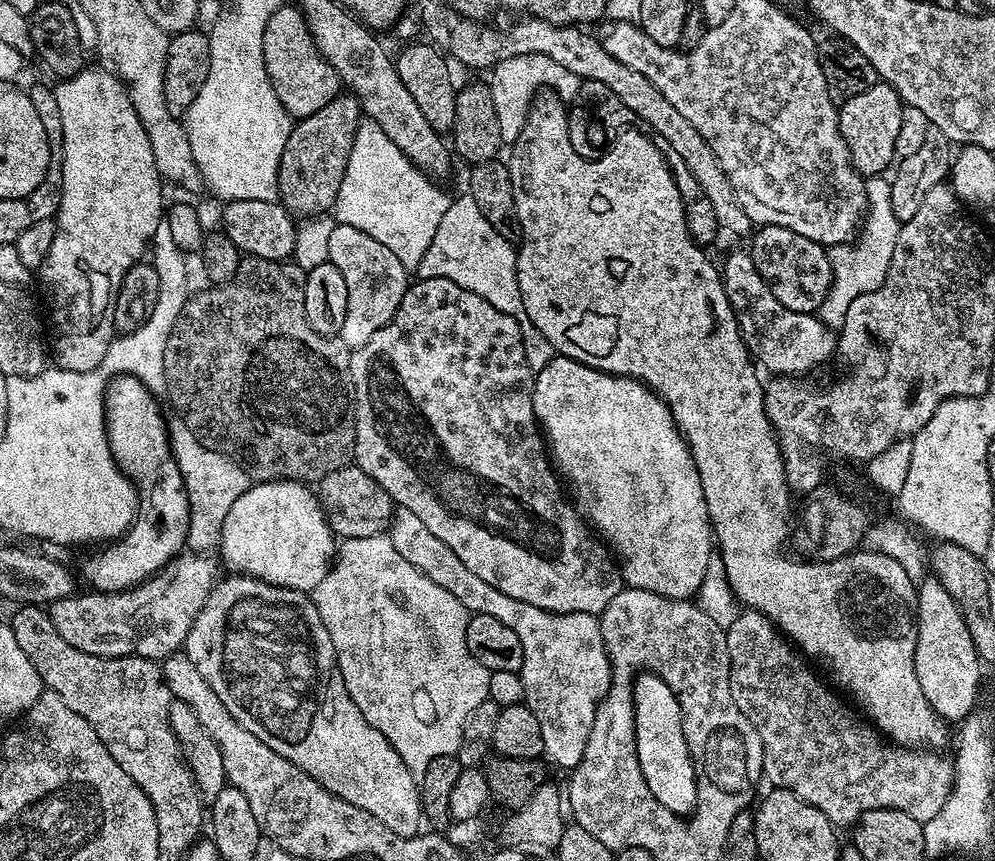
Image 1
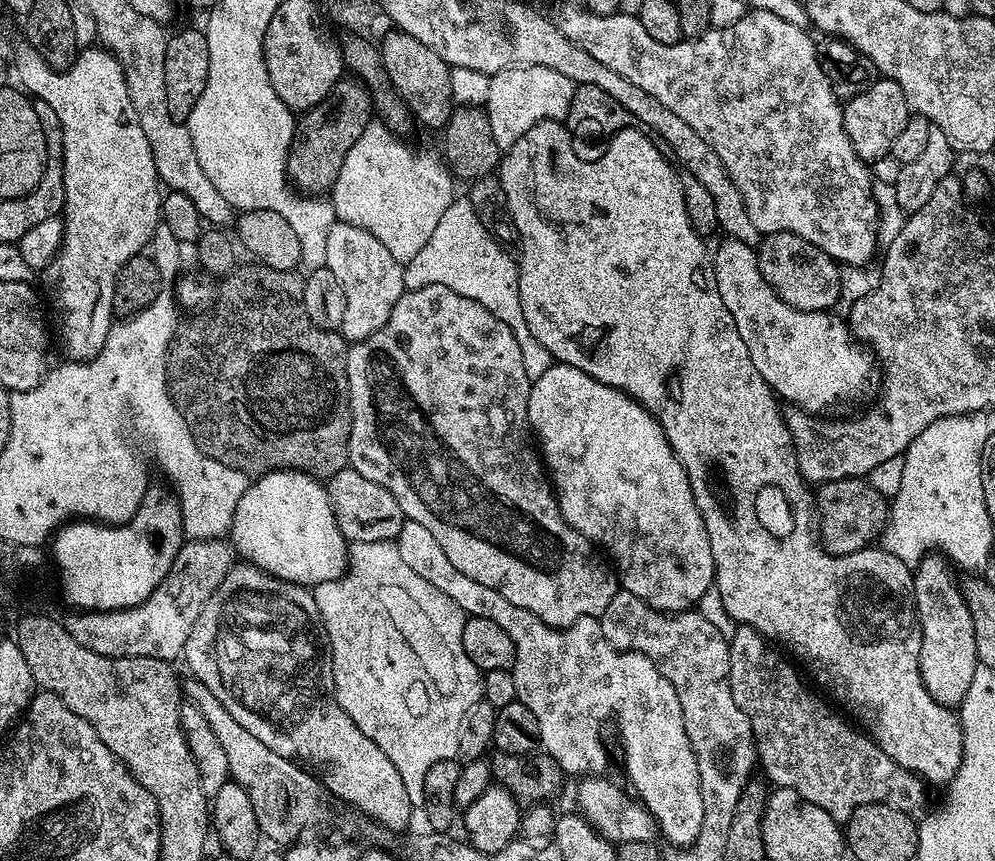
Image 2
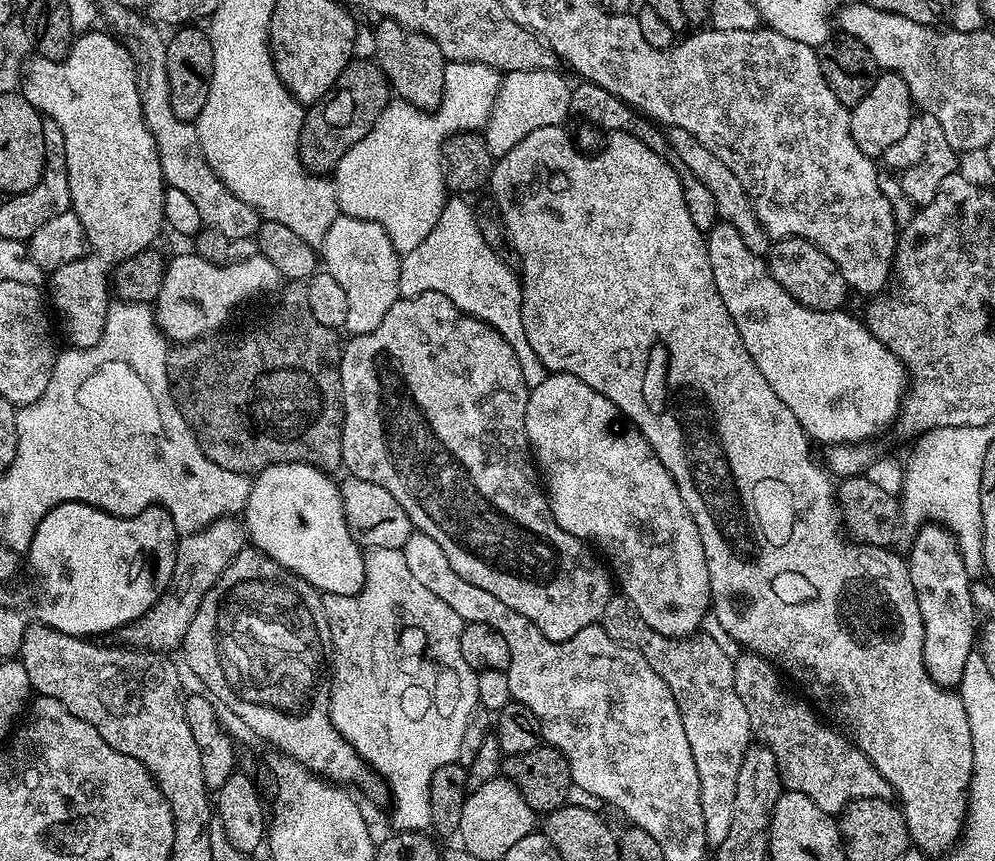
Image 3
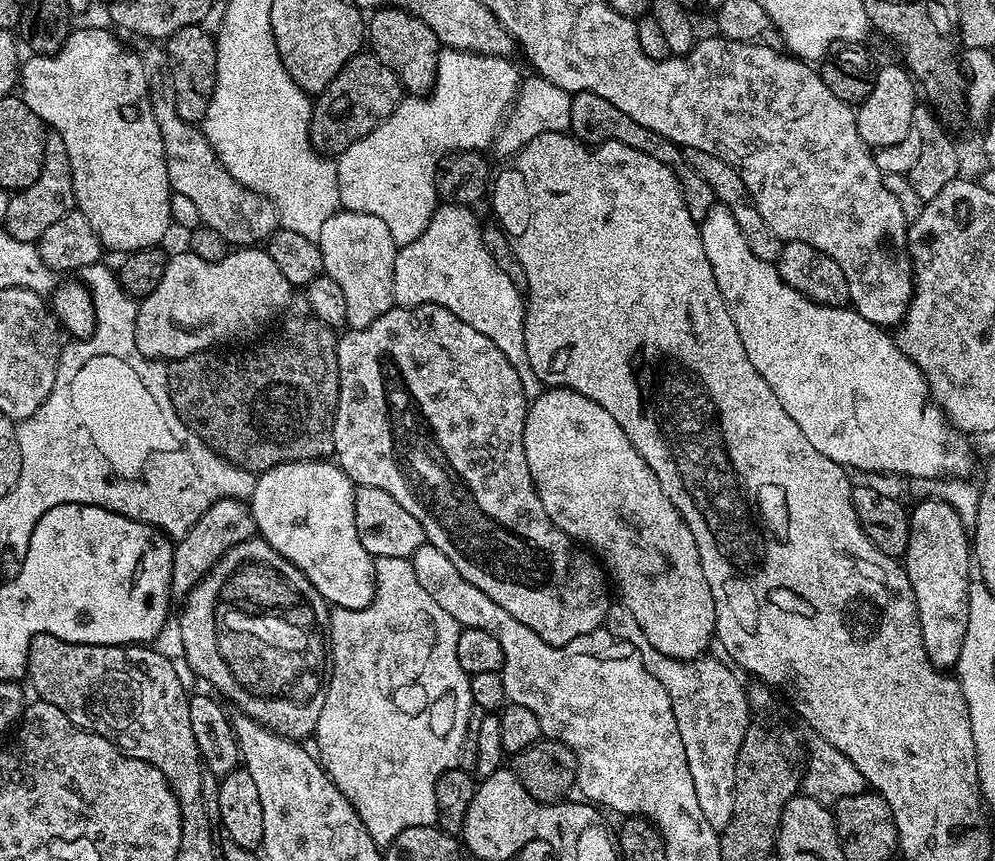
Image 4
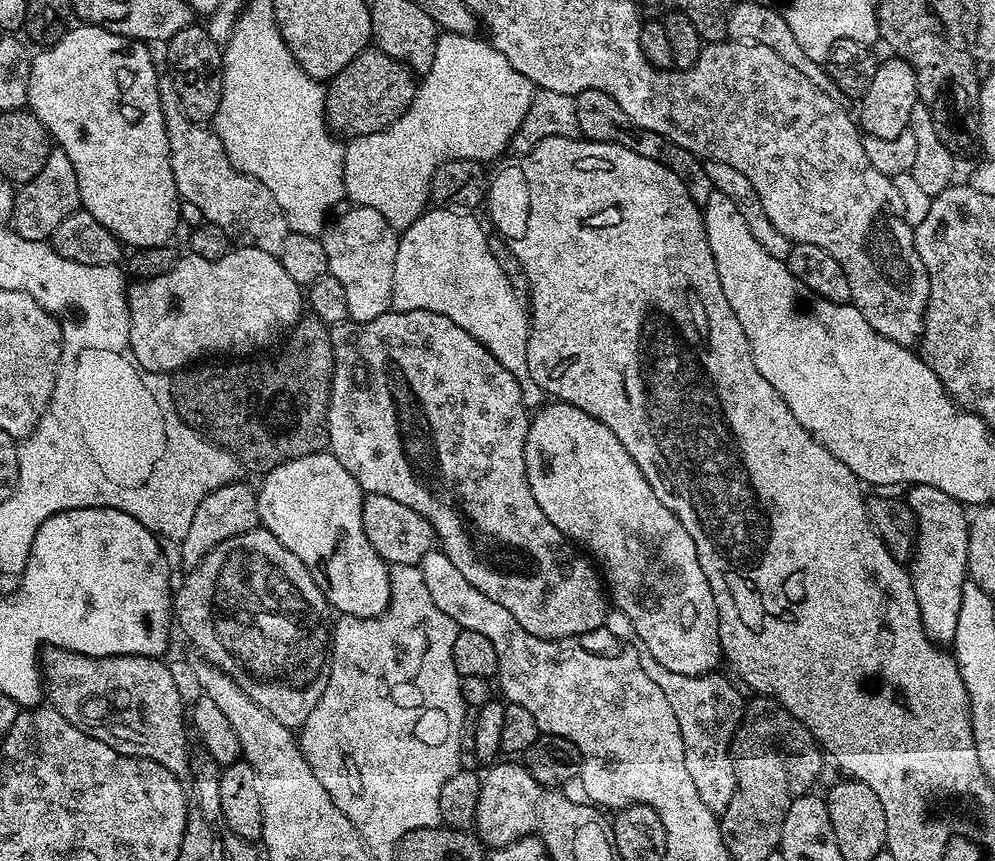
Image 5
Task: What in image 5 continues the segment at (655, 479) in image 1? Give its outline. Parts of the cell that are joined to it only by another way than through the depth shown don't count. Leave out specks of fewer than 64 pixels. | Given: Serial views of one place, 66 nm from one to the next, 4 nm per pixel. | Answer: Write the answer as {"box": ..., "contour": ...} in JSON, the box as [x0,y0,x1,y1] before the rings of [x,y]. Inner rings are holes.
{"box":[524,402,722,676],"contour":[[[548,402],[535,409],[534,415],[529,419],[524,457],[526,458],[526,478],[530,482],[530,494],[534,494],[534,502],[538,502],[538,506],[542,506],[542,514],[546,514],[546,518],[550,518],[550,522],[554,522],[554,526],[558,526],[561,534],[583,549],[589,557],[594,558],[595,567],[606,585],[606,592],[611,603],[620,608],[622,614],[626,614],[626,618],[630,618],[630,622],[634,622],[634,630],[638,634],[642,647],[650,650],[650,654],[654,654],[656,661],[662,666],[666,666],[666,670],[674,670],[674,674],[703,676],[705,672],[713,671],[717,667],[715,664],[721,663],[722,660],[720,631],[718,630],[718,606],[714,602],[714,590],[710,590],[710,582],[698,562],[698,550],[694,546],[694,538],[690,538],[690,534],[686,534],[682,522],[678,522],[676,515],[670,510],[666,510],[666,506],[662,506],[662,502],[658,502],[654,490],[650,490],[650,482],[646,482],[642,470],[638,470],[634,458],[630,458],[630,454],[622,446],[622,442],[618,442],[618,438],[598,418],[586,414],[586,410],[573,404]]]}

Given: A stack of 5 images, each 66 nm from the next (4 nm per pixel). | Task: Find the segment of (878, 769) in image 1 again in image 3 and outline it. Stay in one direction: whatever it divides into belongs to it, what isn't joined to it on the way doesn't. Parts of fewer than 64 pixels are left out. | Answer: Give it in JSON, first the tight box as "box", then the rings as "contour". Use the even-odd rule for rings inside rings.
{"box":[734,651,893,814],"contour":[[[749,651],[743,655],[734,660],[734,686],[742,706],[746,706],[746,714],[750,714],[755,739],[774,754],[781,785],[787,791],[806,794],[810,802],[833,814],[843,812],[850,801],[858,798],[883,800],[893,795],[891,784],[878,774],[861,748],[843,731],[835,732],[835,727],[821,719],[807,699],[791,696],[784,689],[785,681],[771,660]]]}

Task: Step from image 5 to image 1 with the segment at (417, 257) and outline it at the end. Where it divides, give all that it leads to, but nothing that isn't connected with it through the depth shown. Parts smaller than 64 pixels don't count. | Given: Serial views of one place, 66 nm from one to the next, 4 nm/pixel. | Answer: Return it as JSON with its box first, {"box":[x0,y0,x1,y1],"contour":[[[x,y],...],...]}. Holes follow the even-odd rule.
{"box":[414,194,557,373],"contour":[[[463,194],[451,201],[446,210],[434,238],[426,254],[422,254],[422,262],[414,270],[421,280],[426,278],[450,278],[450,282],[458,282],[462,290],[470,290],[478,294],[478,298],[486,298],[494,310],[502,310],[502,314],[510,314],[518,322],[524,339],[526,362],[533,373],[541,372],[550,366],[552,357],[557,355],[554,346],[542,338],[542,334],[530,322],[522,302],[522,290],[518,290],[518,274],[516,273],[516,253],[513,241],[502,238],[490,222],[482,214],[478,202],[470,194]]]}

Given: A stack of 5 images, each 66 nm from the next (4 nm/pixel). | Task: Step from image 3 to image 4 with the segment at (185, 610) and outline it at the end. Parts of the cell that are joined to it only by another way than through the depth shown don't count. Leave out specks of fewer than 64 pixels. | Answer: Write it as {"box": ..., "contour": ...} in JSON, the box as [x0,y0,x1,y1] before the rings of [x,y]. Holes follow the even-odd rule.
{"box":[172,500,257,597],"contour":[[[219,500],[190,526],[188,533],[175,541],[172,558],[172,590],[177,597],[187,597],[194,585],[238,542],[246,542],[257,535],[251,507],[242,500]]]}

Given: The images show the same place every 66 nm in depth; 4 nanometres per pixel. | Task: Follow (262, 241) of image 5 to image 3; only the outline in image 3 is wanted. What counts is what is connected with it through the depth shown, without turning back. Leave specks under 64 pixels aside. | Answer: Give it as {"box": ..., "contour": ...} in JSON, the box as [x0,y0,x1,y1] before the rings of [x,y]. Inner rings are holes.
{"box":[102,2,262,240],"contour":[[[118,2],[103,5],[102,16],[108,19],[107,27],[134,58],[138,102],[142,102],[142,116],[156,143],[162,174],[167,187],[182,190],[194,201],[198,214],[202,214],[204,227],[219,230],[231,240],[251,240],[259,233],[262,217],[242,198],[238,198],[219,178],[202,154],[195,123],[180,120],[170,107],[170,78],[166,78],[166,36],[153,21],[139,11]]]}

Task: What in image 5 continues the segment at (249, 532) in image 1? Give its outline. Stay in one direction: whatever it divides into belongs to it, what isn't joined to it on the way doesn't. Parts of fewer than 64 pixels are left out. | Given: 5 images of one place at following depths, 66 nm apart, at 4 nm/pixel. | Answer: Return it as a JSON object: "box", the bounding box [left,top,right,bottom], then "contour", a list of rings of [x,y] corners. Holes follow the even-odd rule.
{"box":[256,450,390,618],"contour":[[[325,450],[280,464],[263,473],[261,480],[264,481],[258,484],[256,497],[260,524],[270,530],[290,554],[298,554],[302,566],[310,570],[310,578],[314,578],[329,605],[335,611],[337,608],[337,613],[354,618],[381,616],[390,602],[389,565],[384,563],[374,546],[370,546],[370,538],[366,538],[366,530],[362,530],[362,502],[366,493],[354,474],[350,474],[331,451]]]}

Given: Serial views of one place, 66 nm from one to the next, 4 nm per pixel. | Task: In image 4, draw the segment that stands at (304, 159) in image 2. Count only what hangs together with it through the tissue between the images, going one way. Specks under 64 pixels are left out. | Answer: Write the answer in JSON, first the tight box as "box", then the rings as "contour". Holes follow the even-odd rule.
{"box":[309,50,402,153],"contour":[[[361,50],[338,70],[334,82],[326,86],[326,90],[315,97],[312,106],[312,120],[309,122],[309,137],[312,145],[319,153],[347,153],[348,147],[370,134],[374,126],[378,126],[402,99],[402,89],[398,74],[386,66],[371,51]]]}

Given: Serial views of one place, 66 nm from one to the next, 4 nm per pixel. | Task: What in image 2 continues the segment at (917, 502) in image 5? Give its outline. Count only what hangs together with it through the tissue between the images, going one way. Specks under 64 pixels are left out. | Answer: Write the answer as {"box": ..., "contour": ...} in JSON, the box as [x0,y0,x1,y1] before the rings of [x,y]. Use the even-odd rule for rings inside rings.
{"box":[912,554,977,709],"contour":[[[925,554],[912,574],[914,603],[920,615],[922,650],[920,677],[930,690],[930,698],[942,706],[959,709],[977,666],[974,622],[964,601],[961,581],[956,581],[953,565],[943,555]]]}

